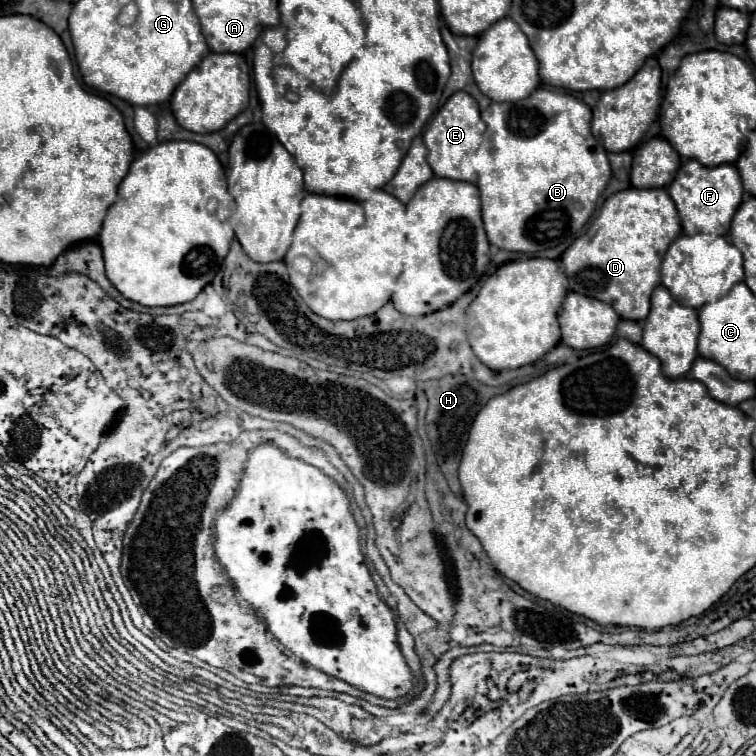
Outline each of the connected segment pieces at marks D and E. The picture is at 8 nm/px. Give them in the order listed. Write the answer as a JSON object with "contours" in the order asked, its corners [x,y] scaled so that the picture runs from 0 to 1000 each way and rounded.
{"contours":[[[[825,250],[807,258],[786,295],[772,311],[767,311],[746,335],[749,335],[749,366],[754,385],[794,396],[804,401],[823,422],[852,425],[860,411],[860,390],[868,377],[873,377],[873,348],[884,324],[902,308],[899,287],[889,261],[881,250]]],[[[603,120],[574,152],[574,157],[566,163],[561,173],[561,189],[566,197],[566,216],[577,234],[603,237],[603,239],[619,239],[632,247],[632,224],[640,202],[635,202],[638,179],[643,173],[643,163],[638,160],[638,147],[624,126],[616,120]]]]}

